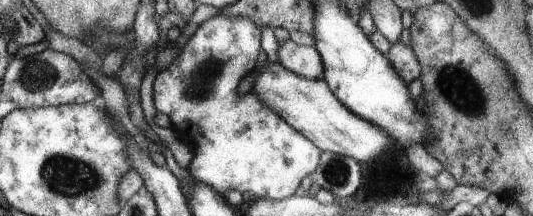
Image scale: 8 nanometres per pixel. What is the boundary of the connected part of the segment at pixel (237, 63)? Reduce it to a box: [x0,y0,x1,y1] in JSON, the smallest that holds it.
[153,16,323,200]

